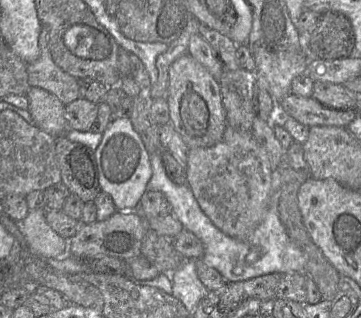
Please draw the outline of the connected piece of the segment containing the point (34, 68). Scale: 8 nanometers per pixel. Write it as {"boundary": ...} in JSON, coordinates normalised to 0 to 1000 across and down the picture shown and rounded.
{"boundary":[[[116,85],[105,142],[108,179],[75,201],[83,274],[108,274],[152,299],[180,333],[222,308],[216,248],[177,226],[144,189],[133,157],[133,94]]]}

